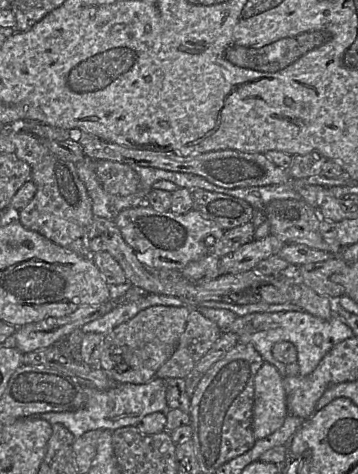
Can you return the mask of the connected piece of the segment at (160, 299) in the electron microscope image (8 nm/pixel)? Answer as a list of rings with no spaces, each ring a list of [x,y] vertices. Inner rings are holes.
[[[131,286],[115,307],[102,317],[84,324],[80,329],[85,333],[105,335],[116,326],[129,321],[141,310],[155,305],[181,307],[186,302],[179,297],[163,294],[149,293],[145,290]]]

